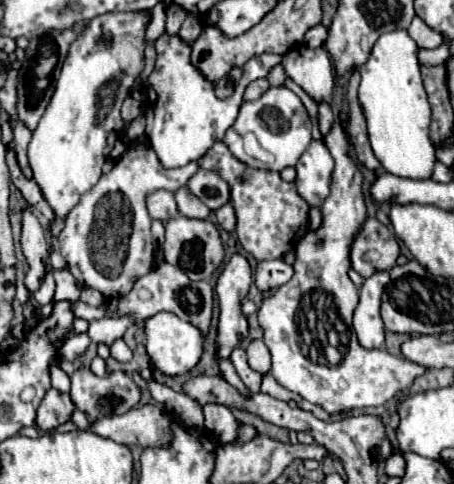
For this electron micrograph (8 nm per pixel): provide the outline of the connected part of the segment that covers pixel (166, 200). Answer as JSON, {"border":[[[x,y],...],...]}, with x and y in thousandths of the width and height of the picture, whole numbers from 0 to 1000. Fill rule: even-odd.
{"border":[[[341,395],[324,407],[324,432],[333,452],[350,452],[350,457],[368,457],[377,448],[390,448],[390,419],[385,419],[385,403],[377,395]]]}

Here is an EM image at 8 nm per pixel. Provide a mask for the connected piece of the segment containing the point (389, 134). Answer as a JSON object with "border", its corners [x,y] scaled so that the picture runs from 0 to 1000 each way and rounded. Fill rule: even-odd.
{"border":[[[896,64],[839,72],[822,93],[813,126],[795,138],[791,213],[804,229],[822,316],[839,333],[844,349],[896,370],[945,370],[963,329],[958,300],[945,287],[949,221],[927,171],[919,105],[923,97]]]}

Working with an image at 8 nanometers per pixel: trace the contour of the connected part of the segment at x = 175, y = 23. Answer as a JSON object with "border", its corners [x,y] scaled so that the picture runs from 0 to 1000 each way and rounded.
{"border":[[[385,10],[368,14],[368,56],[363,56],[368,72],[390,72],[394,68],[394,56],[399,56],[407,31],[412,27],[403,19],[385,19]]]}

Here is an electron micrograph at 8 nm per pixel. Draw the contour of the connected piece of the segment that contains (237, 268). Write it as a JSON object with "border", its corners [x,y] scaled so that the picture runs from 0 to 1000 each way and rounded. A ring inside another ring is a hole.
{"border":[[[513,527],[509,539],[496,548],[487,572],[478,576],[478,593],[474,593],[478,614],[482,614],[482,638],[487,638],[482,667],[478,667],[478,750],[482,750],[487,771],[496,771],[496,783],[509,787],[509,791],[522,787],[522,771],[518,771],[518,758],[509,750],[509,729],[548,692],[544,655],[531,647],[531,618],[544,614],[553,581],[557,576],[553,576],[553,556],[548,556],[544,535],[531,531],[531,527]]]}

